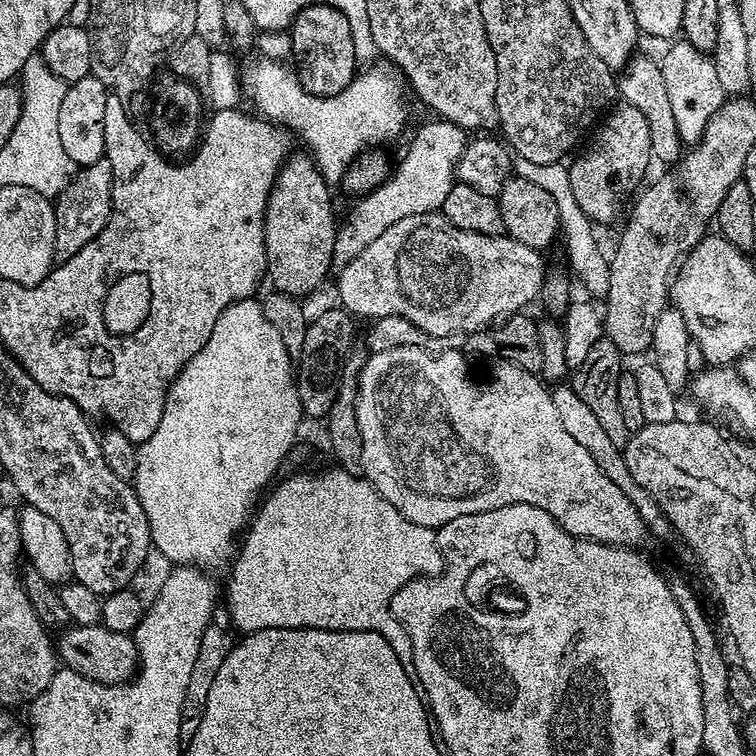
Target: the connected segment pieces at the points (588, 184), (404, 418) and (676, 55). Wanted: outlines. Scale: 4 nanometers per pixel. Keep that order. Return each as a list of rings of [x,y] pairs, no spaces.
[[[623,100],[607,111],[593,134],[585,143],[586,148],[568,167],[578,205],[593,222],[600,224],[615,216],[622,200],[620,194],[634,189],[641,182],[654,157],[650,146],[650,128],[642,110]]]
[[[398,346],[396,349],[384,350],[381,353],[373,352],[365,359],[364,367],[360,369],[360,379],[356,385],[356,412],[370,412],[370,418],[366,422],[358,424],[358,430],[361,434],[372,438],[378,416],[392,412],[394,408],[400,414],[400,424],[398,424],[400,470],[362,470],[368,483],[376,487],[377,494],[386,498],[386,502],[390,502],[390,506],[394,506],[410,522],[433,530],[439,530],[445,524],[454,522],[454,518],[458,518],[462,514],[478,514],[486,510],[501,508],[507,504],[529,504],[546,510],[546,514],[550,514],[565,532],[579,539],[596,540],[600,544],[615,544],[622,548],[640,546],[636,544],[642,543],[644,536],[649,535],[647,524],[638,514],[638,510],[634,510],[634,502],[630,502],[630,498],[626,498],[626,494],[622,494],[622,490],[618,490],[618,486],[614,486],[614,482],[610,482],[610,478],[606,478],[606,474],[602,474],[598,462],[594,462],[594,458],[590,458],[589,452],[562,426],[562,421],[558,418],[558,410],[554,410],[552,393],[547,387],[543,388],[545,385],[542,383],[541,377],[513,364],[503,362],[489,364],[492,365],[482,369],[481,372],[472,372],[463,351],[459,350],[455,355],[444,355],[440,356],[438,360],[431,360],[423,352],[413,351],[409,346]]]
[[[676,40],[672,43],[674,44],[658,63],[662,70],[662,78],[665,79],[670,106],[673,107],[680,141],[691,146],[699,143],[710,118],[724,104],[726,93],[722,90],[722,82],[718,79],[717,66],[707,53],[698,50],[692,43],[685,40]]]

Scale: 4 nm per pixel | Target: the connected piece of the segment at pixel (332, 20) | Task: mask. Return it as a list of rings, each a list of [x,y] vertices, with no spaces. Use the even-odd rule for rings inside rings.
[[[322,2],[306,6],[306,10],[296,15],[290,35],[294,71],[307,92],[315,96],[333,96],[346,90],[346,86],[358,72],[354,37],[350,34],[346,14]]]

